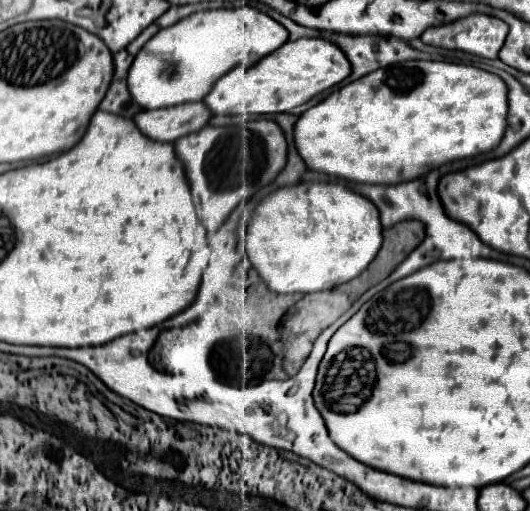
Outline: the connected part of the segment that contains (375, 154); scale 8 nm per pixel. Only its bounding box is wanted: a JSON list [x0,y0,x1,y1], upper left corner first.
[294,60,506,184]

